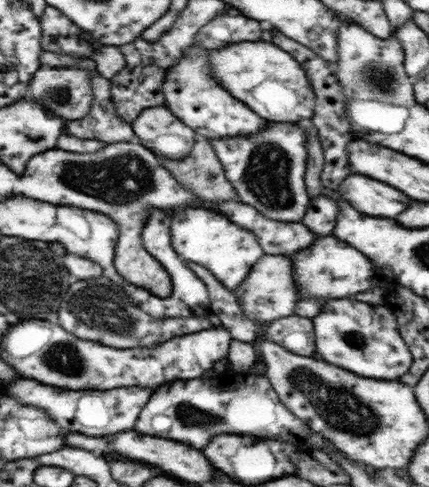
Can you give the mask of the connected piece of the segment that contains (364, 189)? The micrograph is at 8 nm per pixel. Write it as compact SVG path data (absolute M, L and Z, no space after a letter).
M351 175L341 183L339 193L343 193L343 199L353 207L359 209L359 213L367 213L371 217L397 217L401 211L409 207L413 199L409 199L399 189L381 183L367 175Z

